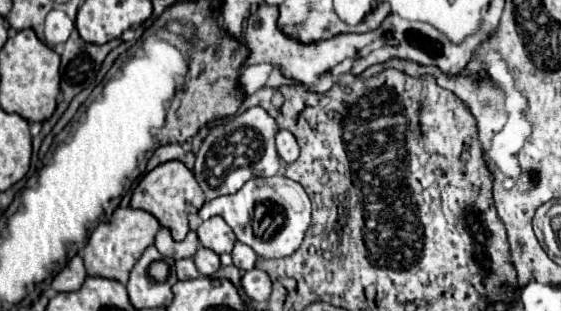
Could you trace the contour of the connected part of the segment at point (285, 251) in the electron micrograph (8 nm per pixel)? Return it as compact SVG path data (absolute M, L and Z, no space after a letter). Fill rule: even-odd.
M259 177L245 183L243 189L239 189L235 195L207 201L199 211L201 219L215 215L223 217L237 239L249 245L259 257L283 259L299 249L311 225L311 201L297 181L291 181L287 177Z

